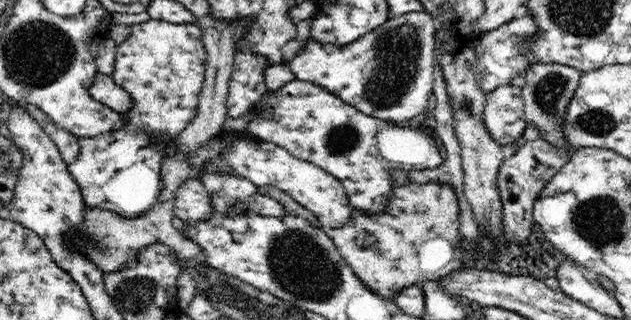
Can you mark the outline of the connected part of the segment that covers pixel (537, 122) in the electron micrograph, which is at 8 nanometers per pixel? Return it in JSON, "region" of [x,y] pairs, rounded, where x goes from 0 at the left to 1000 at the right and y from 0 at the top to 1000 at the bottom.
{"region":[[[887,200],[846,206],[834,231],[834,259],[827,272],[832,313],[832,372],[837,394],[849,403],[851,428],[859,434],[883,481],[911,484],[922,456],[906,450],[899,425],[899,369],[906,309],[911,303],[924,228],[911,213]]]}

